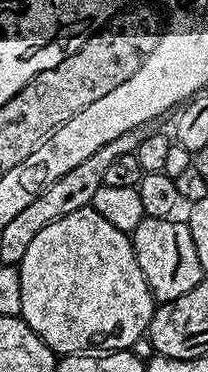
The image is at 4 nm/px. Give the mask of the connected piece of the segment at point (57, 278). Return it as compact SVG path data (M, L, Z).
M90 206L83 207L80 211L74 211L68 215L62 215L57 221L47 223L45 229L41 229L41 233L37 233L37 237L33 237L29 249L25 249L25 257L17 266L21 277L21 318L38 333L41 341L45 341L45 345L49 345L51 350L60 356L128 350L133 345L133 341L145 335L147 326L151 324L151 315L155 312L157 300L151 294L149 285L141 273L141 265L137 265L135 248L128 232L113 229L113 225L109 225L109 221L105 221L105 217L101 217L101 213L97 213Z

